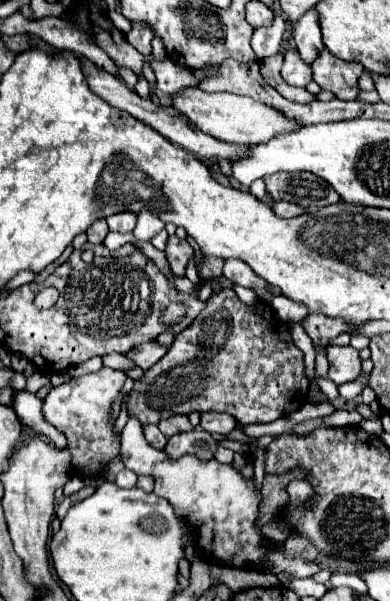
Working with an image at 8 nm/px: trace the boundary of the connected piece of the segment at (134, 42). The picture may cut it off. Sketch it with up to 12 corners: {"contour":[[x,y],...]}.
{"contour":[[131,24],[127,42],[149,56],[153,32],[149,24]]}

